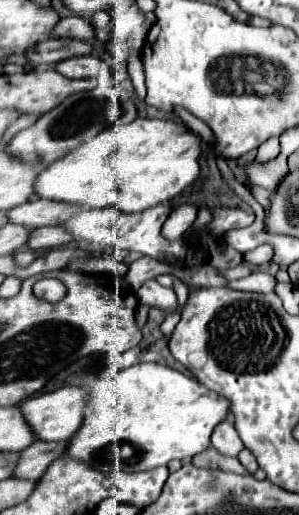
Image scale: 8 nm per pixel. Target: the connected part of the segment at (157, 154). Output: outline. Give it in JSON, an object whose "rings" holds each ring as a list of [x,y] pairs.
{"rings":[[[140,117],[128,125],[114,125],[114,127],[108,127],[104,131],[100,131],[94,139],[78,145],[74,151],[70,151],[66,157],[54,161],[52,165],[48,165],[36,179],[34,187],[36,187],[36,193],[42,197],[42,199],[54,199],[54,201],[66,201],[66,203],[74,203],[74,205],[80,205],[82,209],[100,209],[100,207],[120,207],[122,211],[126,213],[136,213],[136,211],[144,211],[148,207],[154,207],[154,205],[160,205],[164,201],[170,201],[174,199],[178,193],[182,193],[186,187],[190,187],[198,175],[200,175],[200,165],[198,165],[198,159],[200,159],[200,153],[202,153],[202,141],[192,135],[184,125],[178,125],[174,121],[168,121],[168,119],[146,119],[146,117]]]}

